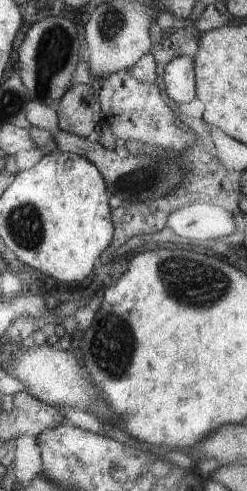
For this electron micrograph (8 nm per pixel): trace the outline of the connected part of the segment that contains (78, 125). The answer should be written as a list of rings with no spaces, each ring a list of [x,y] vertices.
[[[77,83],[58,100],[58,128],[88,137],[102,121],[102,106],[97,85]]]

